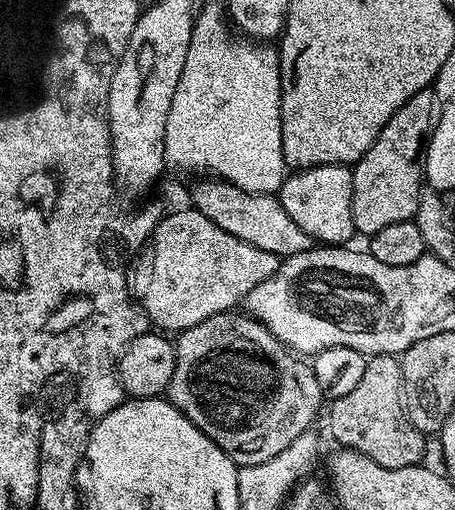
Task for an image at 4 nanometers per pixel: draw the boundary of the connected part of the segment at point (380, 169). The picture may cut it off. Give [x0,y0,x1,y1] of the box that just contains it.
[352,88,438,235]

